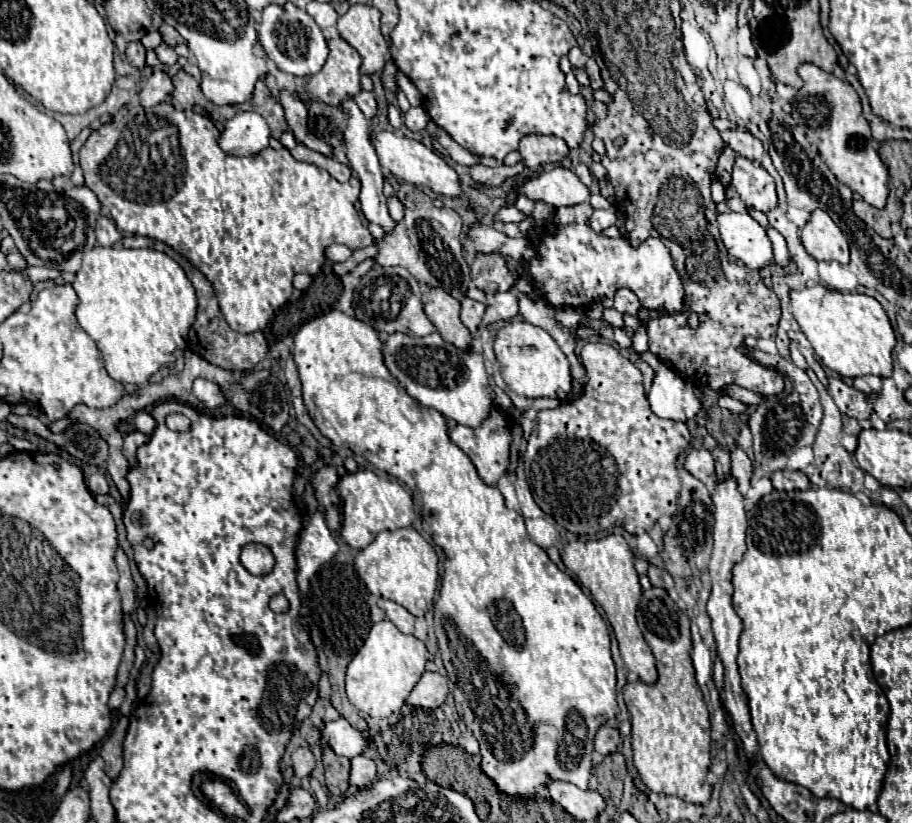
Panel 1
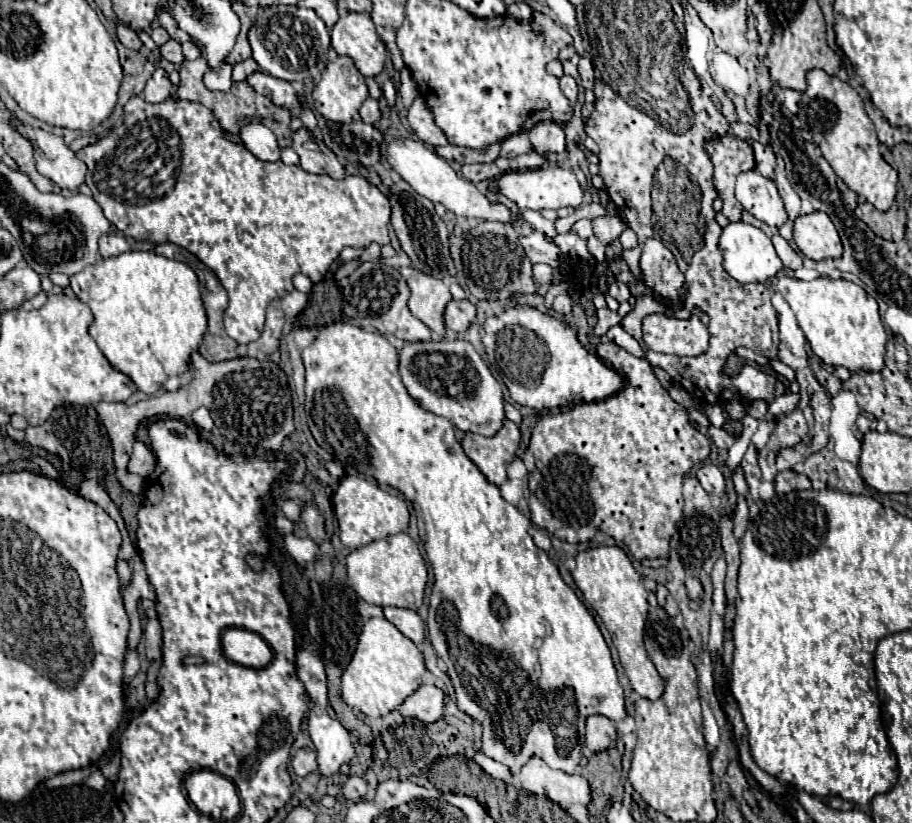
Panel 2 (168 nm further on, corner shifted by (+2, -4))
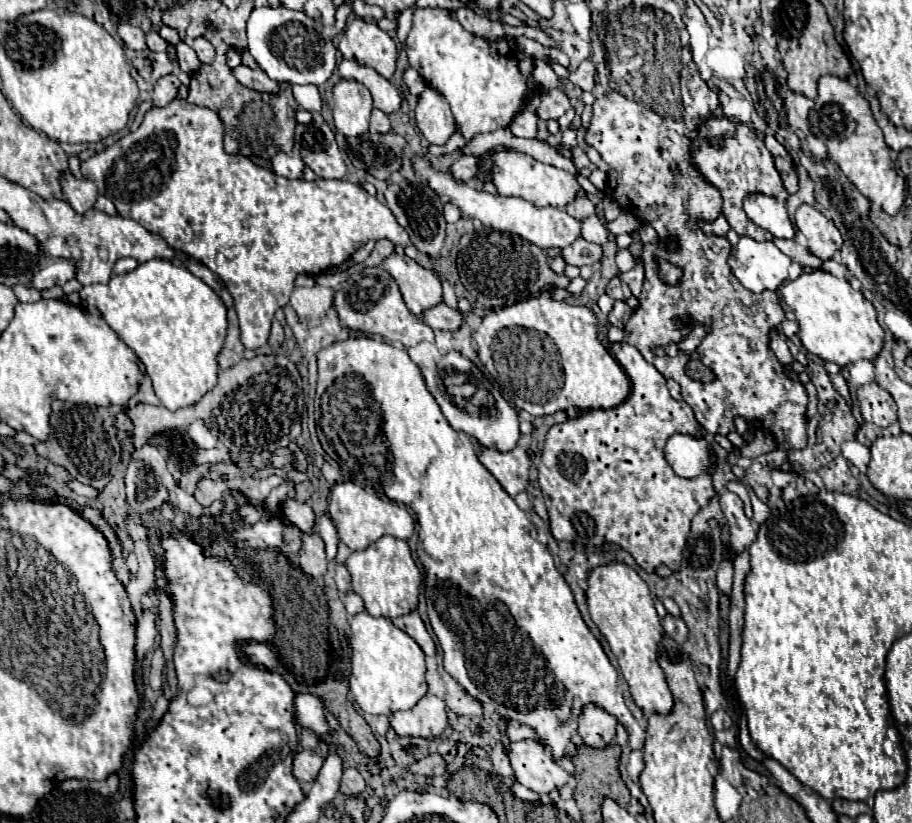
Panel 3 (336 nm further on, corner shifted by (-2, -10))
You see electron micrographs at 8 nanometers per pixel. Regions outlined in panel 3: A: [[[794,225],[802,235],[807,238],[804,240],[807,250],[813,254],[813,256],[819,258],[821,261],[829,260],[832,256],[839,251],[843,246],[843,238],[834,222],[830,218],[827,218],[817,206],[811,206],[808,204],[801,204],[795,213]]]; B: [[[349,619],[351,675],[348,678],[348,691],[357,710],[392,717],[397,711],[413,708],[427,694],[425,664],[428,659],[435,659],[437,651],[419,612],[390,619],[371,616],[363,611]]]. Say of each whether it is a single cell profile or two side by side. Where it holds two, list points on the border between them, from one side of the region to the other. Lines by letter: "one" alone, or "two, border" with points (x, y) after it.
A: one
B: two, border (392, 619), (420, 647), (427, 659)

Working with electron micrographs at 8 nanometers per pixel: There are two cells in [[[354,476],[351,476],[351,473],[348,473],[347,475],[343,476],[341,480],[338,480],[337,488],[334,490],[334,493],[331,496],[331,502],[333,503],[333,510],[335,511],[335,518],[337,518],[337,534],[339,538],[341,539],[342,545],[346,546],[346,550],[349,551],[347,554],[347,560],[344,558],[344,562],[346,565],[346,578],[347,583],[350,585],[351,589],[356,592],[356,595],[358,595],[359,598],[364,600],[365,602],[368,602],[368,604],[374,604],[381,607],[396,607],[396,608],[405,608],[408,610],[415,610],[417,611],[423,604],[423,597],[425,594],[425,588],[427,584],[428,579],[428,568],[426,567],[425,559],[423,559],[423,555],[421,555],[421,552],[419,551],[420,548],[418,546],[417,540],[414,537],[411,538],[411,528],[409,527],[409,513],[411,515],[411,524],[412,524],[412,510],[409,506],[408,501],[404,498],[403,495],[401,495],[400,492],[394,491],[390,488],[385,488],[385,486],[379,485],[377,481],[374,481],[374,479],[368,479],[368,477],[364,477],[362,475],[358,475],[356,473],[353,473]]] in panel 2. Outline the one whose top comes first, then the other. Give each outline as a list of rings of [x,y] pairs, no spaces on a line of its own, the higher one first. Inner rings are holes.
[[[348,473],[341,480],[338,480],[337,488],[331,496],[333,510],[335,511],[334,515],[337,518],[337,534],[341,539],[342,545],[346,546],[346,550],[356,550],[361,546],[370,544],[370,542],[380,540],[380,538],[387,538],[387,536],[394,534],[400,534],[400,532],[410,532],[409,513],[412,524],[412,510],[404,496],[398,491],[379,485],[374,479],[368,479],[368,477],[356,473],[353,474],[354,476],[351,476],[351,473]]]
[[[400,532],[347,552],[347,560],[344,558],[347,583],[359,598],[381,607],[417,611],[422,606],[428,568],[415,536],[413,542],[411,535],[411,532]]]

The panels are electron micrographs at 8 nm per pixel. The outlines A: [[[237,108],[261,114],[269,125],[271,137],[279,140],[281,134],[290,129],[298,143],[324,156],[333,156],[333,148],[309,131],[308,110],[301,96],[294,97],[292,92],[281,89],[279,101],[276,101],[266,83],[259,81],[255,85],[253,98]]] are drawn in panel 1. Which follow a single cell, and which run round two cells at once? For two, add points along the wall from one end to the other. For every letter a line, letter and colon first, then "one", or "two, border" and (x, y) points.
A: two, border (278, 101), (283, 109), (288, 128)

